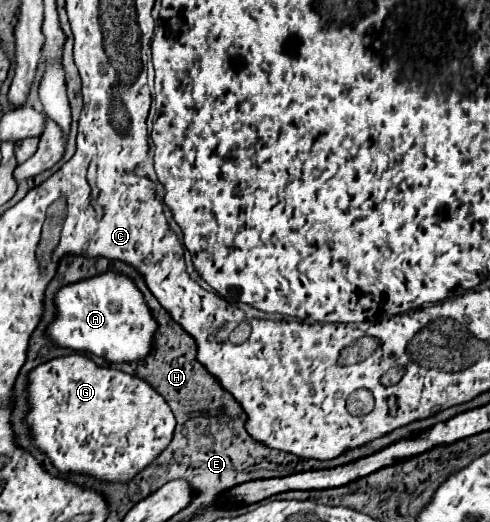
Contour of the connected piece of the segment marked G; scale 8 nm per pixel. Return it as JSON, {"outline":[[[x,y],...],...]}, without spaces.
{"outline":[[[84,354],[54,358],[34,368],[30,374],[30,406],[26,422],[30,428],[38,428],[38,431],[31,430],[33,440],[50,456],[54,466],[64,474],[92,474],[104,482],[128,482],[134,478],[168,446],[176,426],[166,400],[156,394],[148,382],[120,370],[96,366]]]}

